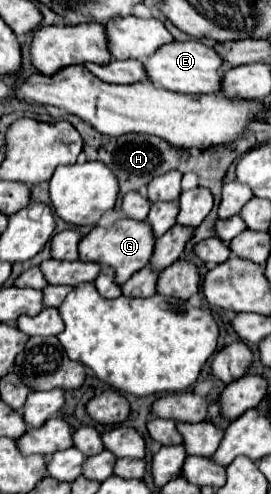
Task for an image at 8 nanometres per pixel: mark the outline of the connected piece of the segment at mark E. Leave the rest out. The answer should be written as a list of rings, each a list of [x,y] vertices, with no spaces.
[[[173,41],[169,45],[163,45],[157,49],[153,55],[149,55],[143,63],[145,69],[145,81],[153,83],[155,87],[163,87],[167,91],[175,93],[189,93],[189,95],[199,95],[199,93],[217,93],[221,89],[221,67],[223,61],[219,53],[211,47],[207,47],[201,41]]]

